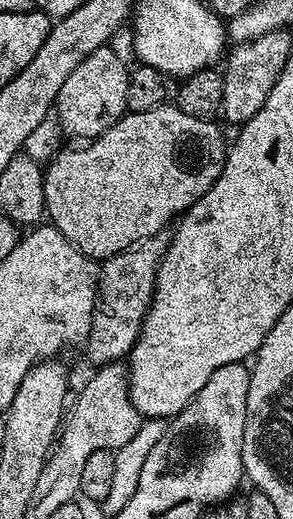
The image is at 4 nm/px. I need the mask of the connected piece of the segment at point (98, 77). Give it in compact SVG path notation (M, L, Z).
M110 45L89 53L89 57L69 73L65 85L61 85L61 93L55 98L53 111L62 134L72 135L75 141L90 141L112 127L127 111L125 89L128 70L128 64L117 58Z

